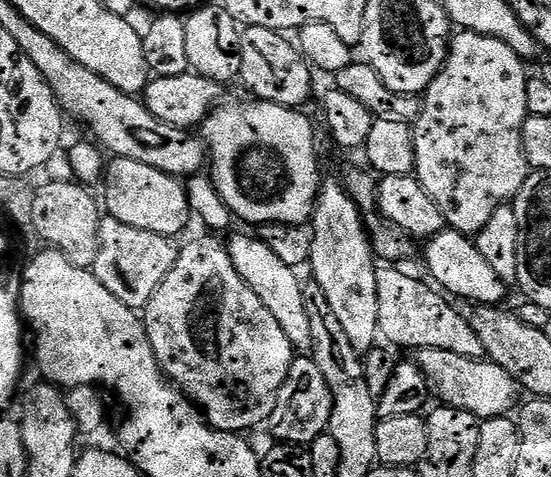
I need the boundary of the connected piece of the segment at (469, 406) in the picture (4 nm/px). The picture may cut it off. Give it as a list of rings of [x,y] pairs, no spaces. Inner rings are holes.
[[[421,348],[415,353],[414,362],[424,371],[424,377],[430,381],[435,395],[436,392],[440,395],[441,405],[466,410],[477,416],[481,422],[499,416],[508,416],[511,408],[517,407],[522,396],[522,389],[515,378],[506,374],[502,366],[487,358],[475,360],[462,358],[462,354],[450,354],[450,350]],[[516,399],[518,399],[517,404]]]

